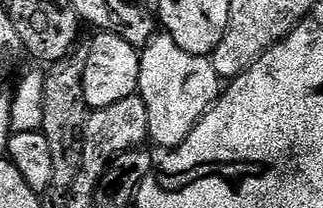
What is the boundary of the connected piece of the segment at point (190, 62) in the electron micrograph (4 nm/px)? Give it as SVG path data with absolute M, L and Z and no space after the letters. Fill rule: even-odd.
M163 32L142 47L137 93L145 100L145 112L149 112L148 139L169 151L182 144L185 136L189 136L195 125L210 112L220 96L221 79L210 57L177 48L175 41Z

